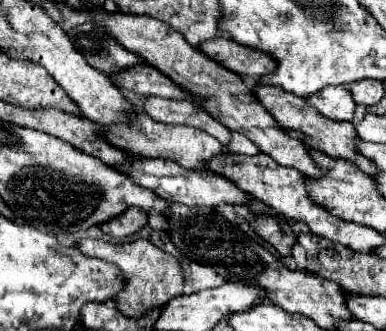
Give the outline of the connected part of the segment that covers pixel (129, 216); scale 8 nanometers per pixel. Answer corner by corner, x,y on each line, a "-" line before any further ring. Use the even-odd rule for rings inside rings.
127,209
123,211
119,217
111,219
111,221
105,221
101,225
101,229
113,237
113,239
123,239
127,235
133,235
137,233
139,229
143,229
147,223
147,213
143,209

